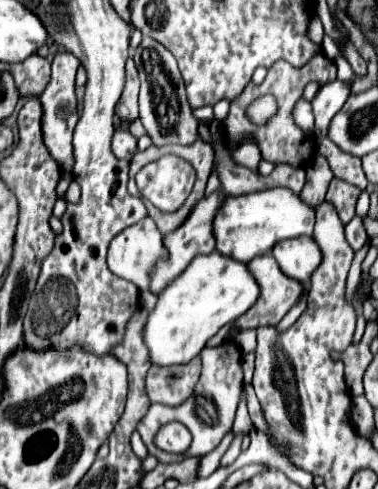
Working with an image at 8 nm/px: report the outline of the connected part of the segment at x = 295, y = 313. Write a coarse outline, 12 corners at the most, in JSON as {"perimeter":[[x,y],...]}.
{"perimeter":[[308,290],[277,324],[278,335],[292,326],[307,308]]}

